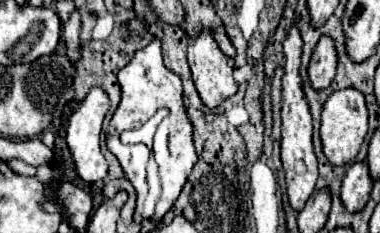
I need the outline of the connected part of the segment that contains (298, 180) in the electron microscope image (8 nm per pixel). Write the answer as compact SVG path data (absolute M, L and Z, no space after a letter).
M294 20L292 28L284 40L284 76L282 76L282 166L286 174L288 200L294 210L302 210L310 194L314 192L318 178L318 160L312 144L312 116L310 106L302 90L300 78L300 54L302 54L302 36L298 30L298 20Z

